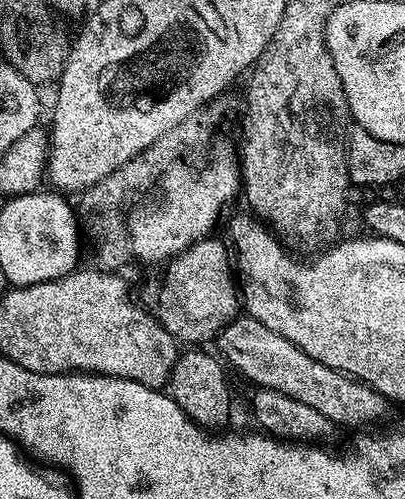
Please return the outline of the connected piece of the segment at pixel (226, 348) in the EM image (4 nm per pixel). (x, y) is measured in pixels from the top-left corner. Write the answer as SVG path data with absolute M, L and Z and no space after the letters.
M250 316L234 318L229 325L219 331L217 335L218 342L220 350L218 350L218 353L221 355L222 361L228 367L231 365L241 377L248 378L252 387L273 388L273 392L281 392L293 400L301 400L301 404L313 408L316 412L321 412L321 416L325 416L330 422L335 423L336 427L370 427L367 426L370 422L377 421L389 409L387 399L382 398L376 390L364 385L363 382L355 381L354 378L348 378L347 375L336 370L325 368L325 364L314 362L309 356L305 356L305 352L301 348L289 344L289 340L285 340L285 336L273 332L273 328L265 328L265 324L261 324L256 318Z

